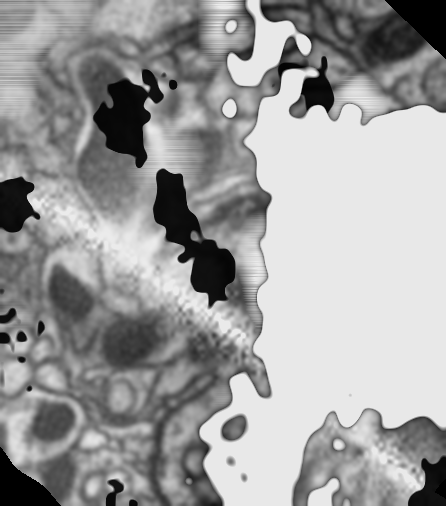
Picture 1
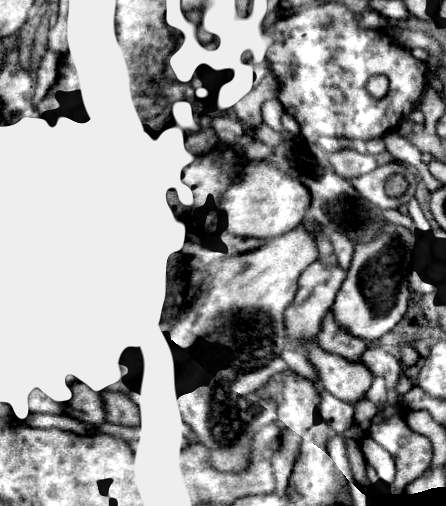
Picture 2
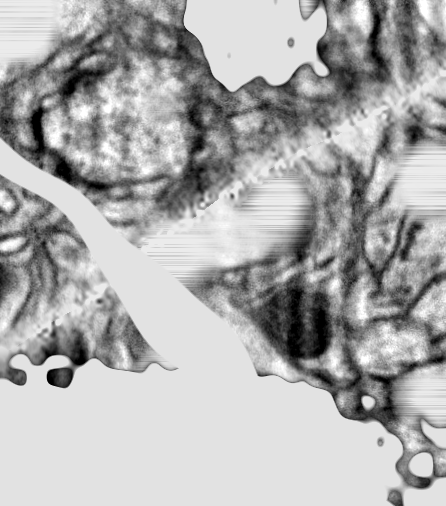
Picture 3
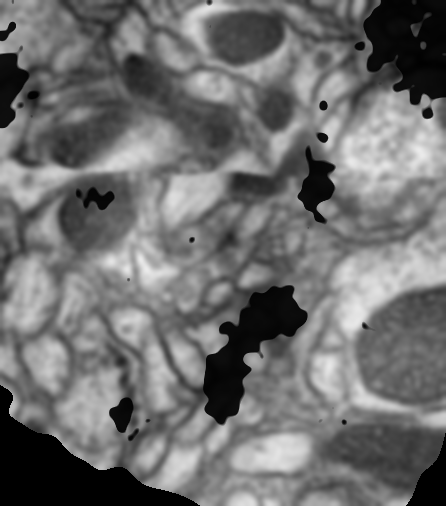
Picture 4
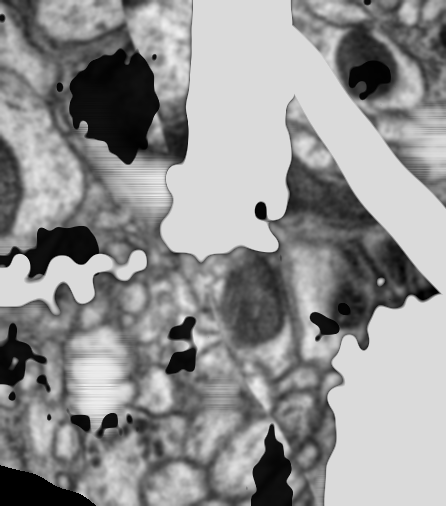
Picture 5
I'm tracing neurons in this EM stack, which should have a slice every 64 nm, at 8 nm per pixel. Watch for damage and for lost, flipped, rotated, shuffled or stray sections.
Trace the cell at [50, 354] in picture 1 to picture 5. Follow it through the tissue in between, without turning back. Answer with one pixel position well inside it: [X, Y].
[409, 9]

